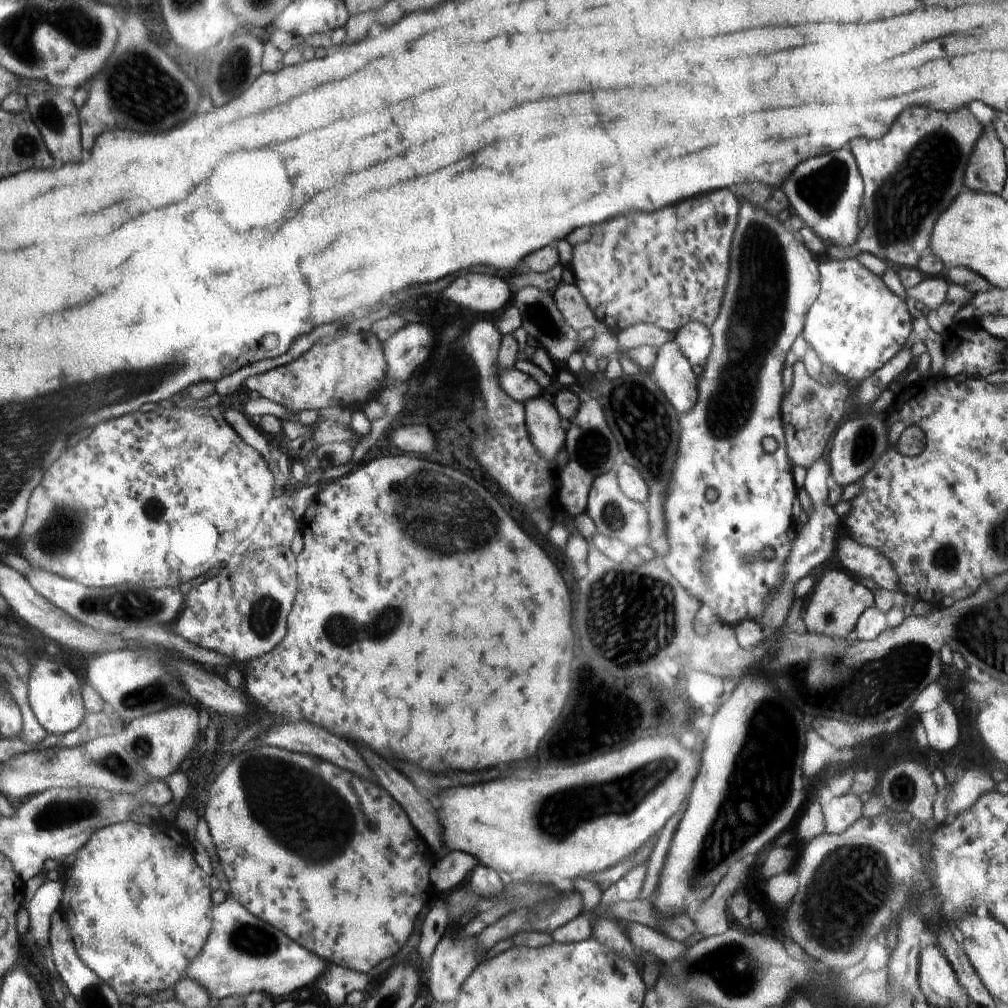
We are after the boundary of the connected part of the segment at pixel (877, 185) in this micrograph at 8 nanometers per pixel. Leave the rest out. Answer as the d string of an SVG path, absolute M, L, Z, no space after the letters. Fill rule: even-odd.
M912 106L900 116L900 124L892 128L892 136L852 140L850 148L864 181L863 208L867 216L856 248L914 268L920 254L930 246L930 234L939 216L963 190L964 170L980 134L982 126L968 108L946 114Z

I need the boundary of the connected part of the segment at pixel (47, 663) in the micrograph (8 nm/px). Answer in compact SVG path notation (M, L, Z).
M50 658L32 660L28 685L28 700L40 721L40 724L50 734L63 737L82 726L87 718L87 708L84 702L84 682L72 668L60 664Z

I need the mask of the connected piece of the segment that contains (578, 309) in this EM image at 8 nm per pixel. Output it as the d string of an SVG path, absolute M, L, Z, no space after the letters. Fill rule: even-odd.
M564 282L558 283L551 295L562 318L574 330L580 332L584 328L594 328L599 323L595 313L591 311L591 306L587 303L587 299L574 282L570 285Z

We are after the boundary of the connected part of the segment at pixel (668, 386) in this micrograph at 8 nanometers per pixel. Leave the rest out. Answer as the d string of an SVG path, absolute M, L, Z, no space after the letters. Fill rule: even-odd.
M668 340L666 344L658 346L656 360L650 370L664 392L670 404L680 414L690 412L699 400L699 388L696 388L696 376L690 368L690 361L676 340Z

